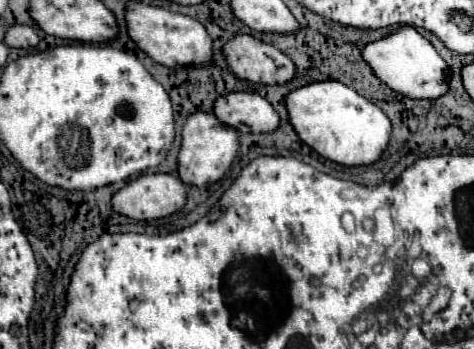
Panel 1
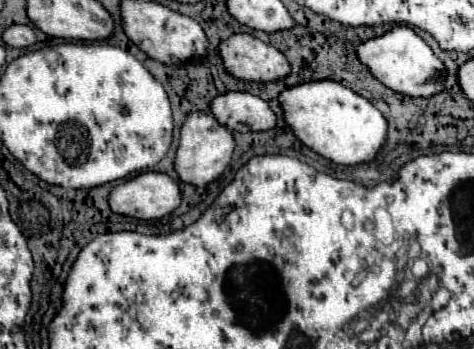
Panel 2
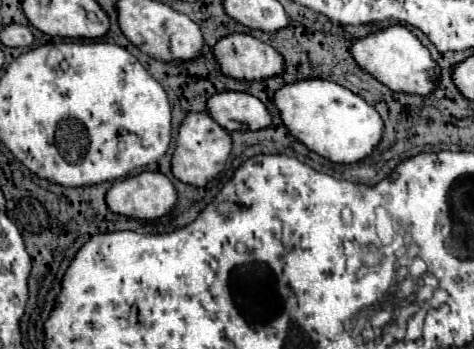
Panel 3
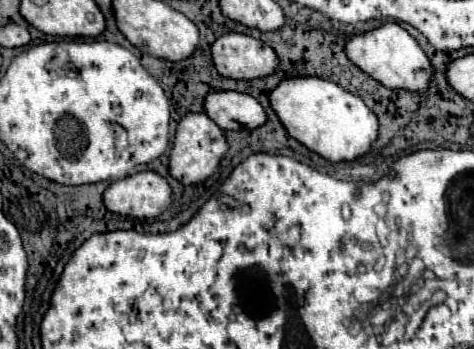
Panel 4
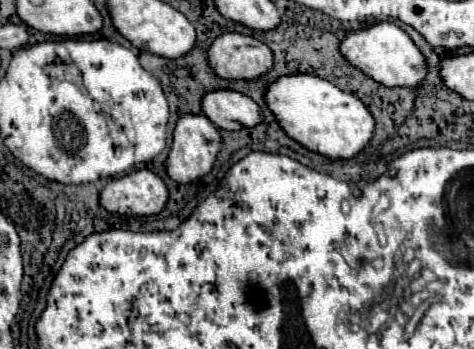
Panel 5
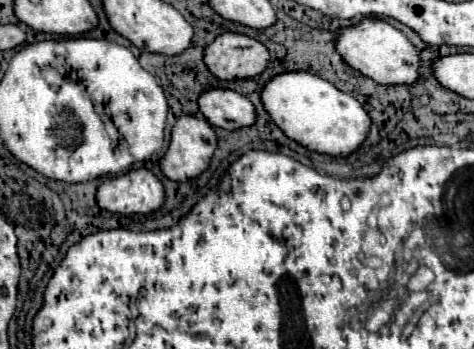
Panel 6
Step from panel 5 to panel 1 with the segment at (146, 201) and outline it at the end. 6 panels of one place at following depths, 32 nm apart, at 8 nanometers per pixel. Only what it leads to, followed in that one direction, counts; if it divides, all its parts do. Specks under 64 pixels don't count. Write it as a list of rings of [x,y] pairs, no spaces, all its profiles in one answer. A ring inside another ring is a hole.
[[[140,174],[112,196],[112,208],[134,220],[156,220],[174,214],[186,202],[186,186],[170,174]]]

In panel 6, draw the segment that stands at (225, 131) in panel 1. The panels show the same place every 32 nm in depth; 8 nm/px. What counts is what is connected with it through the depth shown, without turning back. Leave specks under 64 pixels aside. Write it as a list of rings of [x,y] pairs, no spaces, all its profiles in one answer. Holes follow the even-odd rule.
[[[180,116],[174,122],[170,144],[166,154],[160,158],[160,170],[166,178],[176,182],[186,182],[190,178],[196,178],[202,170],[208,168],[208,162],[216,150],[216,134],[214,128],[206,120],[198,120],[194,116]]]

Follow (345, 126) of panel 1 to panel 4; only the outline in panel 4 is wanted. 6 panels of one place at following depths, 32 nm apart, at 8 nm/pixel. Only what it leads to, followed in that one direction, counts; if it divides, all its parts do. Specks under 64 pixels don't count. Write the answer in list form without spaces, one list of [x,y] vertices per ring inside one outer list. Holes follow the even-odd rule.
[[[318,76],[284,78],[268,94],[268,100],[292,138],[332,162],[354,160],[366,154],[378,136],[378,118],[372,110],[368,110],[362,98]]]

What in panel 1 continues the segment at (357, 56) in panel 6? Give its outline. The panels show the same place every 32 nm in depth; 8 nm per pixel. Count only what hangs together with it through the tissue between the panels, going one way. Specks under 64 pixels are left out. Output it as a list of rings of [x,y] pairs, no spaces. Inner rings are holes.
[[[400,26],[396,32],[380,38],[376,42],[366,44],[362,48],[362,58],[388,88],[392,88],[394,92],[398,92],[402,96],[434,100],[448,90],[446,62],[432,48],[432,44],[426,38],[422,38],[412,26]]]

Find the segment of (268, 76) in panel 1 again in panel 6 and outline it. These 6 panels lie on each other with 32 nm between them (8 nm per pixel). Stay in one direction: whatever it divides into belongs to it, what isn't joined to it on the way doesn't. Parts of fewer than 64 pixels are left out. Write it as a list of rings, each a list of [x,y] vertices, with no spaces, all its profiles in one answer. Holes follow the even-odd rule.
[[[226,32],[204,50],[204,64],[220,80],[252,78],[260,74],[270,56],[268,50],[254,38]]]

